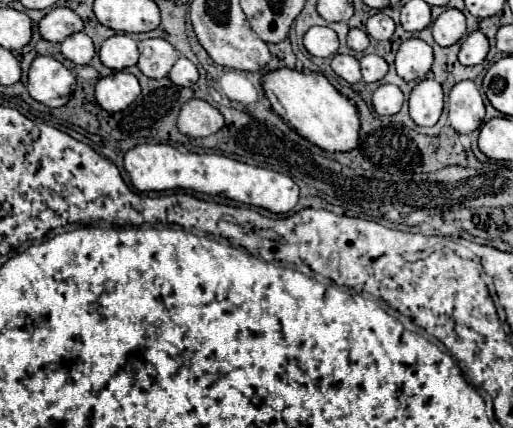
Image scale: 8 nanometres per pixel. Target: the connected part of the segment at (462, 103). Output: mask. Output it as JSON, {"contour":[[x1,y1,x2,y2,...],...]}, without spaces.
{"contour":[[460,81,458,85,454,85,448,103,448,123,458,133,472,133,480,127,484,119,484,99,474,81]]}

